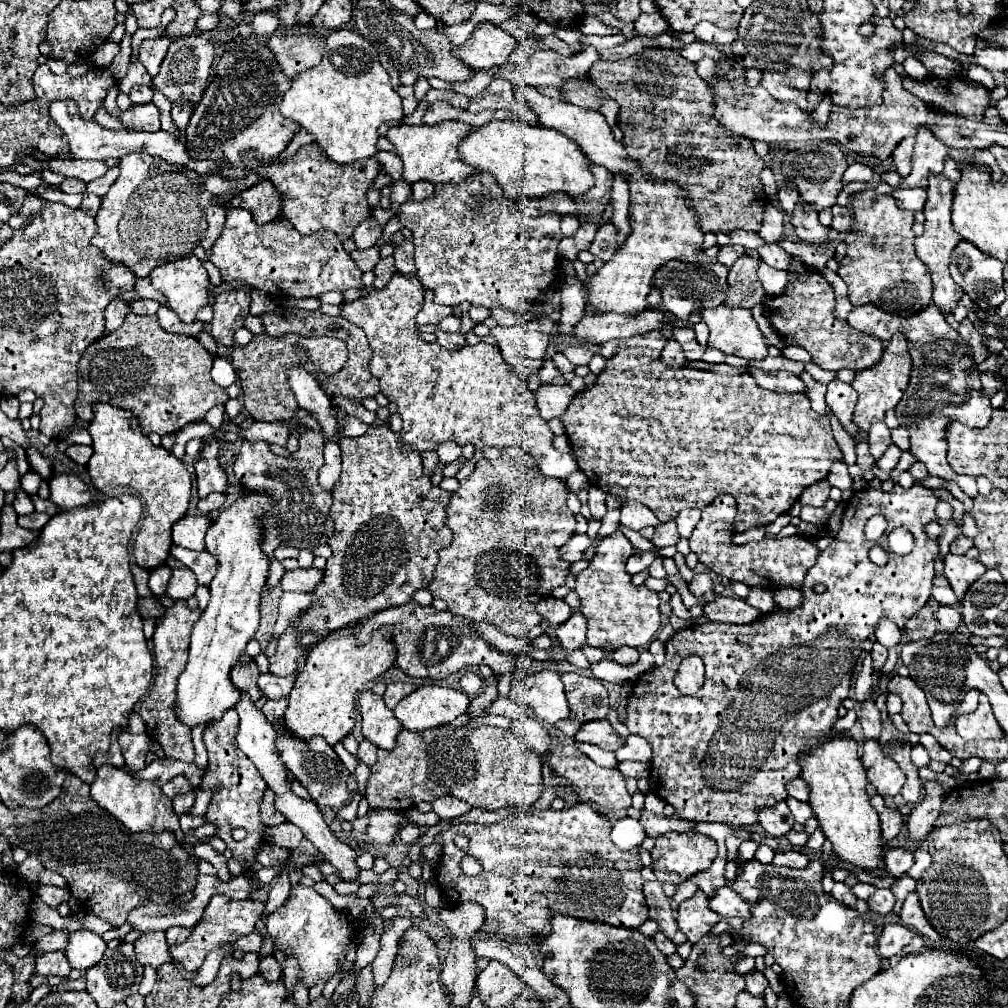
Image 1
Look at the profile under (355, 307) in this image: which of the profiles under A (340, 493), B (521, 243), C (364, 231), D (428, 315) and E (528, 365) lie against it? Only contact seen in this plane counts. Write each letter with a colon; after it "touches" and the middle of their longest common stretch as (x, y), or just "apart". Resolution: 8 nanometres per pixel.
A: touches (408, 444)
B: touches (420, 281)
C: apart
D: touches (420, 309)
E: touches (508, 364)

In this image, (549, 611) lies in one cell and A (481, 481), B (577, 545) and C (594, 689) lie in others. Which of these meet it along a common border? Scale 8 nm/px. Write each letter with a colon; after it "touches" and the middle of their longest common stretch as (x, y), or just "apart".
A: touches (536, 610)
B: apart
C: apart

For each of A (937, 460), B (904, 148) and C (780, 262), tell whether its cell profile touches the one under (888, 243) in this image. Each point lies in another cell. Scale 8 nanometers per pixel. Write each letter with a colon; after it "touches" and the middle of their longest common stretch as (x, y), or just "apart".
A: touches (891, 311)
B: apart
C: apart

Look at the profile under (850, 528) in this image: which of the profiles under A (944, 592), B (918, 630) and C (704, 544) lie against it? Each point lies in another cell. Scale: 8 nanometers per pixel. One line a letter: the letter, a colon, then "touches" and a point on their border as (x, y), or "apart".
A: touches (931, 587)
B: touches (912, 616)
C: touches (808, 570)

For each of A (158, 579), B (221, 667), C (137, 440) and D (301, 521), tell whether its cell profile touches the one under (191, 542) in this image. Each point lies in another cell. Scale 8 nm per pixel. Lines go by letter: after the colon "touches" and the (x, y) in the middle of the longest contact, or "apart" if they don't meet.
A: apart
B: touches (205, 535)
C: touches (172, 526)
D: apart

